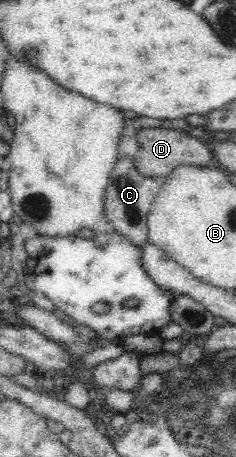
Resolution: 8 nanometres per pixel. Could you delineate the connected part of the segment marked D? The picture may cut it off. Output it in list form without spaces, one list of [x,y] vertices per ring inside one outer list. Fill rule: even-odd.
[[[160,127],[143,128],[136,132],[138,149],[134,157],[139,174],[154,179],[165,178],[174,168],[181,165],[193,165],[198,167],[211,166],[213,160],[209,147],[198,138],[195,138],[186,131],[176,129],[164,129]]]

